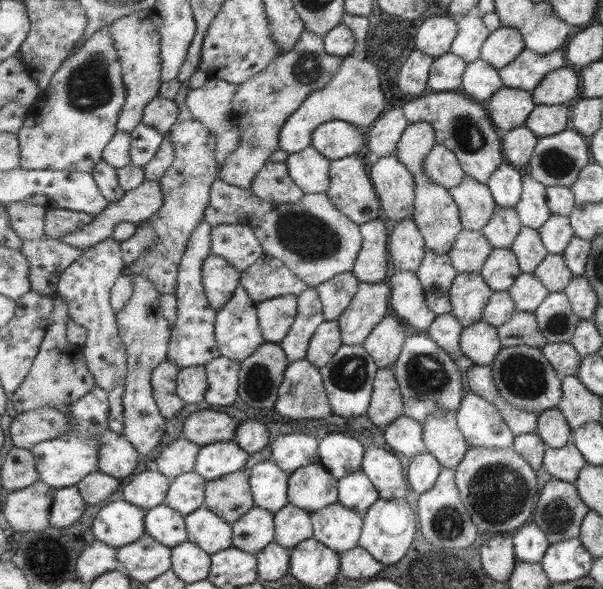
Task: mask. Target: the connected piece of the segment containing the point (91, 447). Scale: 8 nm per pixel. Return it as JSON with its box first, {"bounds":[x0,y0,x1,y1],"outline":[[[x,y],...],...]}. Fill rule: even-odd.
{"bounds":[31,385,110,489],"outline":[[[95,385],[89,394],[64,408],[75,413],[76,429],[67,431],[57,438],[44,440],[31,450],[36,457],[40,479],[55,489],[76,486],[86,476],[100,470],[100,446],[95,436],[99,433],[100,423],[107,424],[110,417],[108,392],[99,385]]]}

